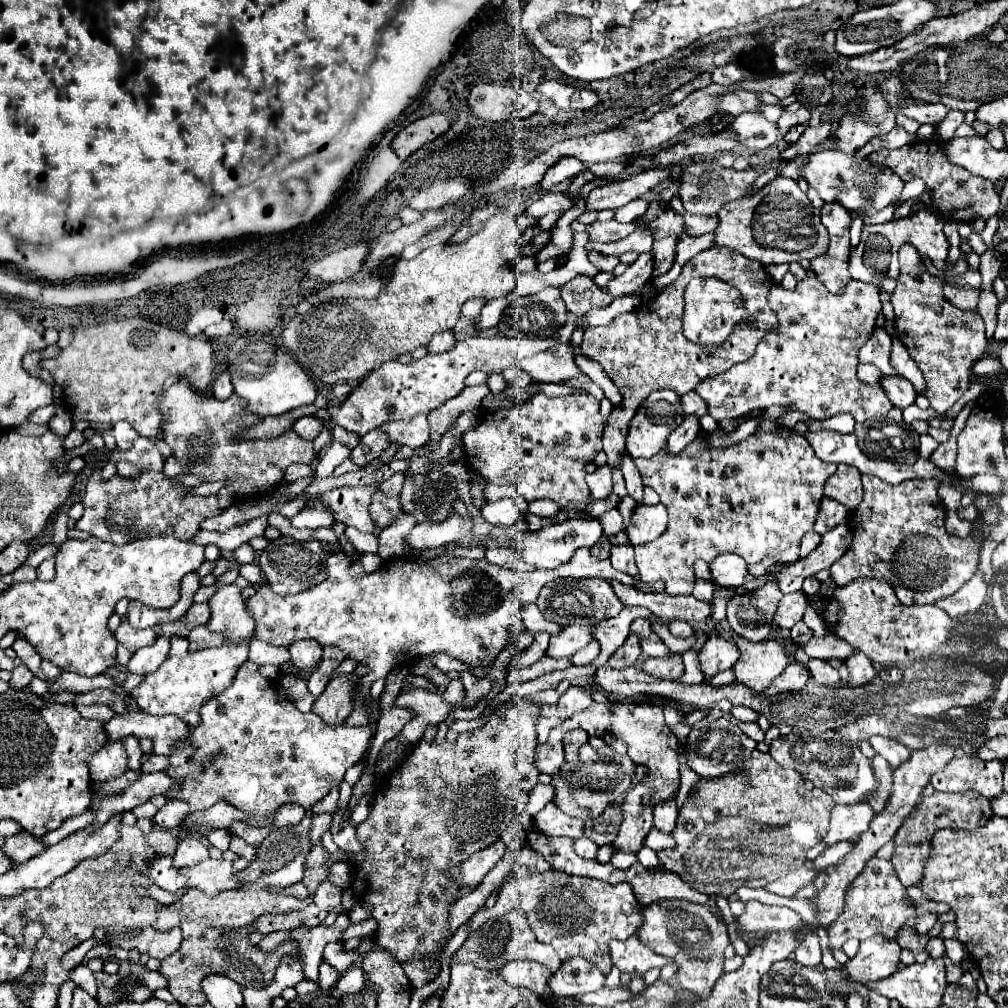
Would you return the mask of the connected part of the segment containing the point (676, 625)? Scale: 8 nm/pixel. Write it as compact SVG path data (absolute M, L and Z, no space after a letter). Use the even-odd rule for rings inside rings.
M671 621L669 631L671 631L671 635L681 637L681 639L689 639L693 635L693 627L689 623L685 623L685 621Z

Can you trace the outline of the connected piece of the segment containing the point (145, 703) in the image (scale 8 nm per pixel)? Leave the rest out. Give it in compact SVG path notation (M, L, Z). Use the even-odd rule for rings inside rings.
M173 637L167 659L155 673L145 675L143 683L131 691L131 697L147 713L175 715L181 721L187 721L189 727L195 727L199 725L201 705L205 705L211 697L223 693L223 689L231 685L237 669L247 661L247 651L249 649L245 643L237 645L223 643L217 649L191 651L189 641L185 637Z

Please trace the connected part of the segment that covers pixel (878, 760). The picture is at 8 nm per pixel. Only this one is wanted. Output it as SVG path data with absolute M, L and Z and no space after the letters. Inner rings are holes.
M879 755L873 759L873 769L875 769L875 777L877 777L879 789L877 789L875 797L869 799L869 805L873 807L875 813L879 813L887 805L887 801L889 801L889 797L893 793L893 771L895 769Z

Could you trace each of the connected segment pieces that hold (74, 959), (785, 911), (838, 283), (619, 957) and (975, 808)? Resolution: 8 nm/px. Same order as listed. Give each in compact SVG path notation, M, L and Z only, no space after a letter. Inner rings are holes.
M95 937L83 941L83 945L77 945L75 949L71 949L71 953L65 953L61 965L63 965L65 969L75 969L77 965L81 965L85 953L87 953L91 947L95 947L95 945L97 945L97 939L95 939Z
M747 901L745 913L739 917L739 929L745 935L765 935L769 931L781 931L781 929L793 929L799 927L803 921L801 917L789 909L789 907L777 907L777 905L765 905L759 901Z
M831 241L831 253L835 253L835 249L839 251L839 259L831 257L829 265L829 255L817 257L811 261L811 269L815 271L817 279L823 281L823 285L827 285L831 293L843 293L843 287L847 285L847 281L851 281L845 265L849 261L849 245L843 245L843 241Z
M631 935L625 941L611 941L609 947L611 947L613 965L627 973L635 971L637 975L643 975L653 967L663 967L671 963L669 957L651 953L651 949L647 949L647 945L643 945L637 935Z
M965 791L965 793L933 793L929 797L921 797L919 803L915 805L915 813L901 825L899 833L895 835L895 851L891 857L891 863L897 871L897 877L901 883L907 885L917 885L921 879L921 869L925 865L925 859L929 857L929 841L931 835L943 827L981 827L987 823L991 817L991 805L989 799L981 797L975 791Z

